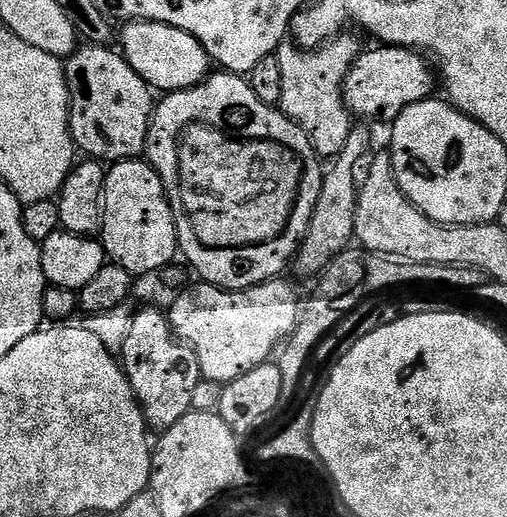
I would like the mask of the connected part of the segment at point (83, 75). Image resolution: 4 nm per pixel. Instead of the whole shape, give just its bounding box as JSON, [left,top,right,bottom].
[64,44,154,163]

